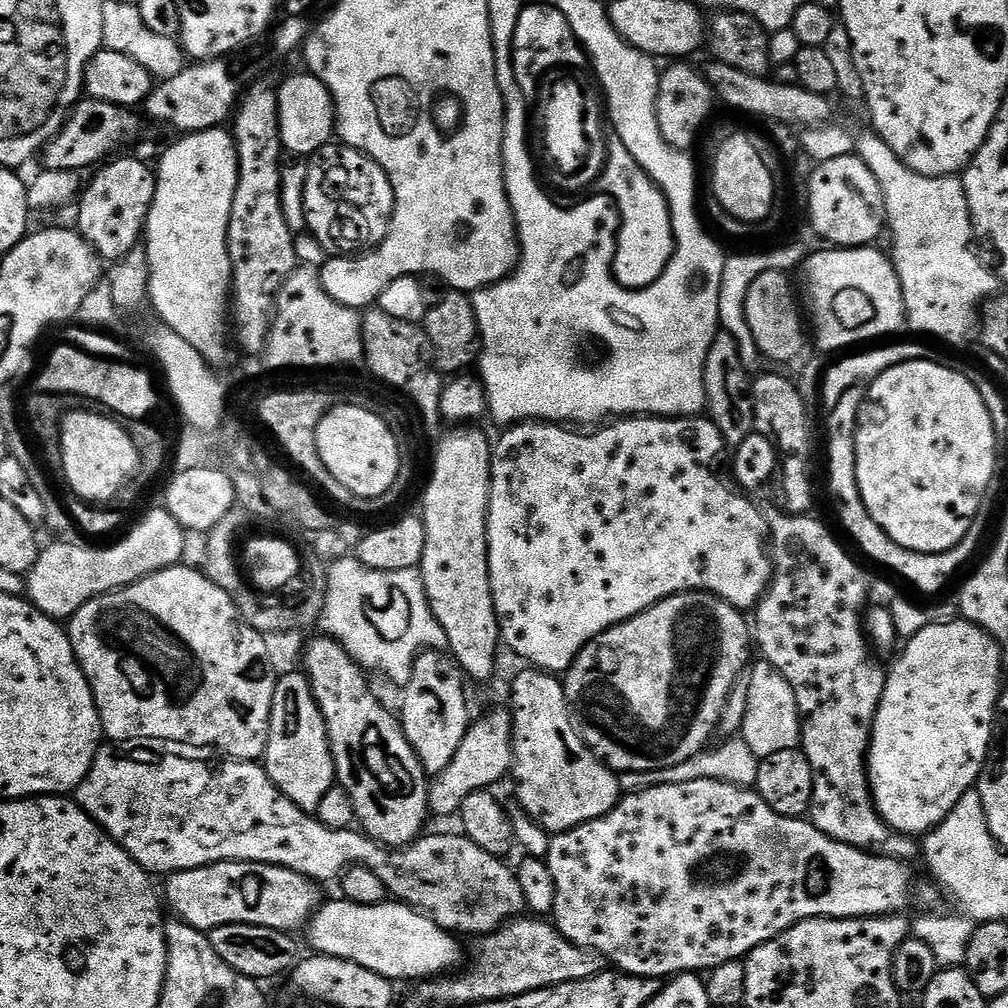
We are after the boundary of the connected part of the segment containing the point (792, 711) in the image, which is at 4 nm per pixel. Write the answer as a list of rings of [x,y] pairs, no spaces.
[[[763,662],[751,665],[751,685],[749,701],[746,704],[746,716],[742,729],[742,739],[750,750],[754,750],[757,758],[770,754],[778,754],[778,750],[790,750],[800,742],[800,711],[794,698],[794,690],[790,690],[790,682],[774,670],[774,666]]]

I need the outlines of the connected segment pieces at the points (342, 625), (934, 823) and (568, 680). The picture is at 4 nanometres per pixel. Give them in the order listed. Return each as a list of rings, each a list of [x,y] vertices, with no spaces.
[[[355,555],[331,561],[319,630],[337,640],[361,668],[380,668],[397,686],[407,684],[417,656],[425,650],[447,649],[448,639],[434,618],[419,567],[406,570],[374,570]]]
[[[963,618],[926,626],[926,630],[918,630],[918,634],[907,637],[905,644],[908,645],[904,649],[903,647],[899,649],[900,657],[893,662],[892,668],[890,664],[886,672],[888,681],[882,690],[882,698],[872,727],[872,741],[868,747],[868,785],[872,791],[872,802],[876,813],[888,823],[888,827],[903,836],[920,838],[938,827],[948,817],[950,810],[958,806],[958,798],[962,798],[962,794],[973,791],[977,787],[980,771],[984,769],[984,764],[988,760],[988,749],[992,746],[994,721],[1002,691],[1002,685],[1000,685],[1002,661],[999,644],[992,637],[987,636],[978,625]]]
[[[680,592],[677,596],[666,598],[642,614],[630,618],[613,628],[607,628],[597,640],[589,644],[576,656],[576,661],[563,677],[564,692],[568,695],[568,706],[579,727],[585,744],[592,749],[599,760],[603,760],[613,772],[645,772],[646,770],[662,770],[670,766],[678,766],[690,757],[698,755],[709,747],[712,734],[717,731],[722,718],[723,707],[726,706],[728,695],[734,686],[739,671],[750,664],[748,659],[748,644],[750,648],[750,624],[744,621],[745,613],[730,602],[709,592]]]

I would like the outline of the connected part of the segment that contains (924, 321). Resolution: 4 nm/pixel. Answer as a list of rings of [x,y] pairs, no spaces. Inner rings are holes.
[[[865,130],[861,136],[855,137],[854,155],[870,166],[870,174],[878,178],[878,186],[882,190],[886,228],[889,233],[892,231],[890,259],[902,286],[907,327],[912,327],[916,332],[925,332],[928,336],[937,336],[948,344],[962,343],[971,332],[973,335],[977,327],[978,309],[1002,288],[996,273],[984,263],[974,247],[972,219],[968,213],[963,179],[959,175],[923,176],[910,170],[910,166],[900,161],[898,154],[894,154],[894,150],[882,142],[879,134],[871,130]]]

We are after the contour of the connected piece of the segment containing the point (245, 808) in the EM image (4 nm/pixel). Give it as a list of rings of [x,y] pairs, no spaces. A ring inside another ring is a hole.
[[[101,746],[97,750],[96,757],[86,774],[86,778],[76,787],[74,799],[80,805],[80,808],[86,810],[86,814],[90,814],[90,818],[97,820],[100,827],[113,840],[117,840],[140,863],[140,867],[149,874],[157,874],[156,872],[171,874],[182,870],[190,870],[191,868],[201,868],[207,864],[221,864],[227,860],[241,860],[251,864],[282,866],[286,870],[294,870],[311,880],[325,882],[324,880],[332,879],[332,881],[335,881],[343,876],[348,869],[359,866],[369,868],[374,874],[378,874],[378,878],[382,878],[382,882],[387,886],[389,893],[399,903],[408,904],[411,908],[419,908],[421,912],[431,916],[433,922],[438,926],[442,926],[447,932],[453,934],[469,932],[470,935],[476,936],[475,938],[483,938],[488,933],[494,932],[498,928],[503,928],[508,921],[517,919],[523,913],[520,911],[525,911],[526,905],[522,894],[522,886],[518,886],[515,871],[511,867],[507,868],[504,865],[505,861],[501,857],[486,854],[486,850],[482,850],[482,846],[470,842],[467,836],[463,834],[457,834],[457,836],[428,836],[429,834],[424,834],[412,844],[406,844],[402,848],[389,848],[379,844],[377,840],[370,839],[360,830],[353,830],[352,828],[330,830],[326,826],[322,826],[322,822],[316,819],[313,813],[304,812],[298,806],[294,806],[294,802],[290,802],[290,798],[286,798],[286,794],[278,791],[274,786],[274,782],[268,776],[268,772],[259,763],[250,760],[228,760],[223,762],[224,764],[207,764],[204,760],[191,760],[188,756],[164,756],[161,760],[154,761],[153,764],[143,764],[140,760],[131,760],[128,756],[119,756],[114,749],[108,747],[112,746]]]

